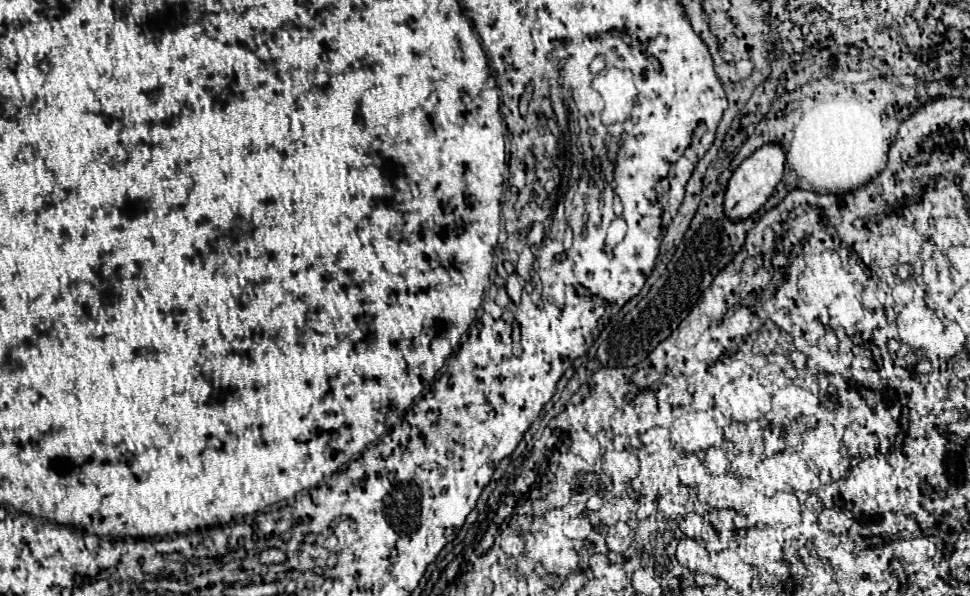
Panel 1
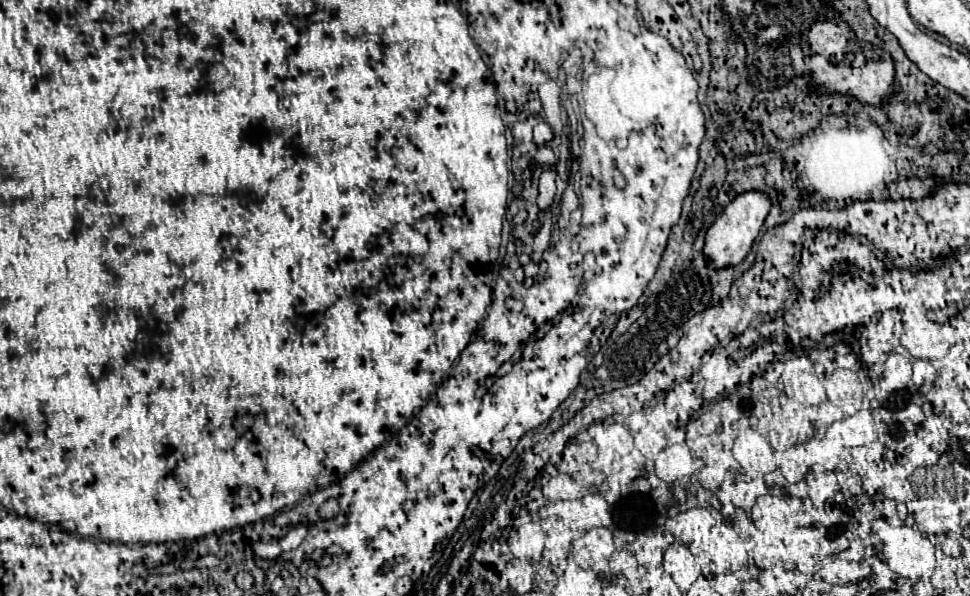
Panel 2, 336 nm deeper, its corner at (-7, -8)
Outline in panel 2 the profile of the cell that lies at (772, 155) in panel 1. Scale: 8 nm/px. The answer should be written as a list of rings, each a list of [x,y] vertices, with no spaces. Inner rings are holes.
[[[747,191],[737,195],[725,209],[723,213],[715,219],[715,223],[709,227],[707,237],[705,237],[705,247],[703,253],[711,261],[715,269],[737,265],[745,259],[745,255],[751,251],[751,245],[755,237],[759,235],[767,213],[771,211],[771,199],[765,191]]]

